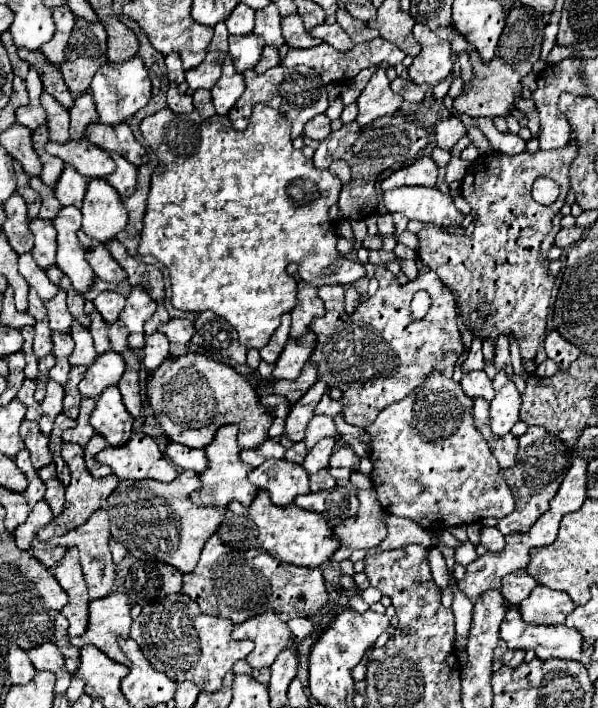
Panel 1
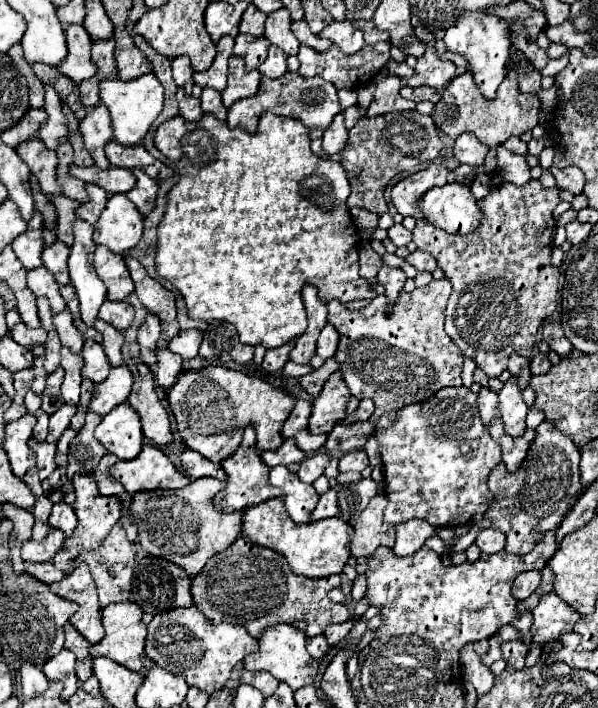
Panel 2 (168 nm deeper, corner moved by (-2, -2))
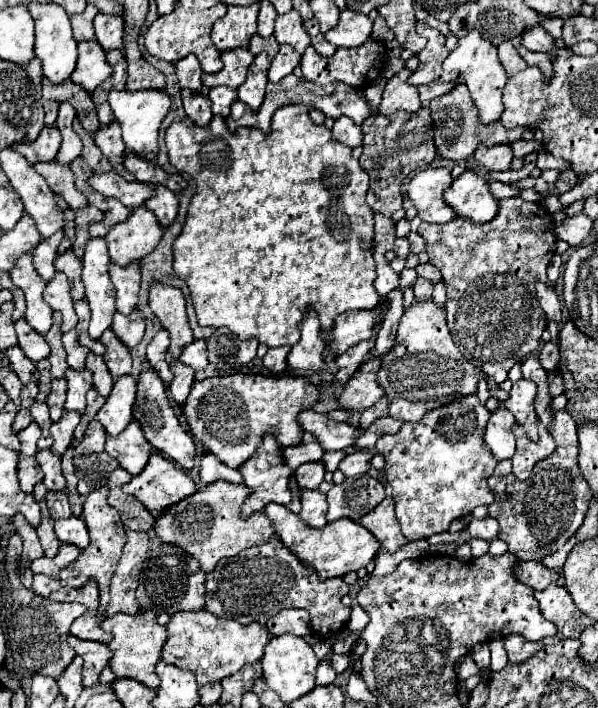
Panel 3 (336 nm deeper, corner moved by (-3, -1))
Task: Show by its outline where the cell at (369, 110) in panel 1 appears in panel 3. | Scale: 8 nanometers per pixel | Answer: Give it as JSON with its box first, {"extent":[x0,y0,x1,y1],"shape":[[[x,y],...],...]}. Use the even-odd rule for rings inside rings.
{"extent":[378,67,422,115],"shape":[[[404,67],[388,81],[382,101],[380,101],[380,107],[378,107],[380,115],[392,115],[400,109],[416,113],[422,107],[420,97],[418,97],[418,87],[408,83],[410,75],[412,75],[412,71],[408,67]]]}

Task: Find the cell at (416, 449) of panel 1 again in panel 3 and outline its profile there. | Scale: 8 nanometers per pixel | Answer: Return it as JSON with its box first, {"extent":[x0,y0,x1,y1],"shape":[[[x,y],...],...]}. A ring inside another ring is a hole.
{"extent":[376,395,498,541],"shape":[[[472,395],[426,413],[416,425],[404,423],[396,435],[380,437],[376,451],[386,457],[386,481],[392,487],[396,517],[408,541],[444,533],[454,519],[494,501],[488,477],[498,461],[482,439],[488,419],[490,411]]]}

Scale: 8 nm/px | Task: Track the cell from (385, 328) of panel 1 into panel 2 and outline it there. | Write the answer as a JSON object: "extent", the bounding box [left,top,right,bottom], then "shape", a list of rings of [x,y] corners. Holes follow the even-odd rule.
{"extent":[327,278,465,430],"shape":[[[441,278],[441,280],[431,280],[427,286],[415,288],[409,294],[401,290],[391,312],[387,310],[389,302],[385,294],[379,294],[377,298],[373,298],[373,302],[363,310],[347,310],[339,300],[327,302],[329,324],[339,332],[339,344],[333,358],[341,366],[339,372],[349,392],[359,400],[371,398],[375,402],[375,412],[369,418],[369,422],[375,424],[375,430],[389,428],[399,408],[413,402],[421,402],[443,386],[461,384],[461,366],[465,356],[459,350],[459,346],[455,346],[455,342],[451,340],[451,336],[445,332],[445,326],[443,326],[449,294],[451,294],[451,282],[447,278]]]}

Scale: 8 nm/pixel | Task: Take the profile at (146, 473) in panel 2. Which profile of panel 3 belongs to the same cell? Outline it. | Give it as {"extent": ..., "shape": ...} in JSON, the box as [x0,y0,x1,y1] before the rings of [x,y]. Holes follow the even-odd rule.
{"extent":[122,453,198,517],"shape":[[[154,453],[144,471],[122,487],[126,495],[134,495],[154,517],[160,517],[170,505],[194,495],[198,485],[172,461]]]}

